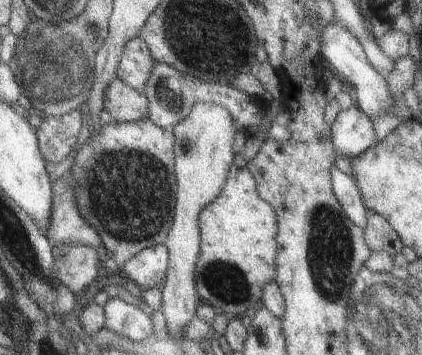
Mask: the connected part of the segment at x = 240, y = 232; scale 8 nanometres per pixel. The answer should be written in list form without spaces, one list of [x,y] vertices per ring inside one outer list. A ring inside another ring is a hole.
[[[241,160],[232,163],[223,189],[200,211],[198,226],[197,295],[229,319],[242,319],[259,307],[264,285],[275,280],[278,221],[272,205],[259,197],[254,177]]]

